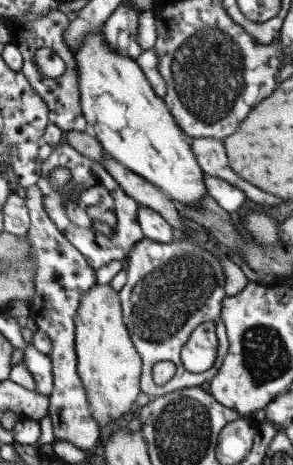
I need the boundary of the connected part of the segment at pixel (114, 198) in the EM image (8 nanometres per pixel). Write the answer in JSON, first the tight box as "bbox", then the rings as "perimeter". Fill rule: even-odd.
{"bbox":[35,142,144,270],"perimeter":[[[62,142],[52,147],[51,153],[41,162],[39,179],[35,184],[48,209],[48,219],[94,270],[111,261],[120,262],[138,241],[144,239],[136,221],[138,203],[117,185],[101,164],[77,153],[69,144]],[[59,166],[67,167],[71,174],[70,183],[60,197],[49,185],[49,172]]]}

